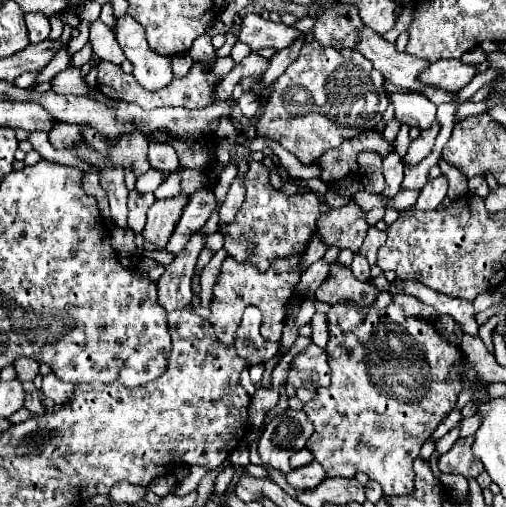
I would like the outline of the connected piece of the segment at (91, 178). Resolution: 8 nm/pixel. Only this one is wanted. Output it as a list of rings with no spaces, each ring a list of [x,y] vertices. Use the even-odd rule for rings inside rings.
[[[89,171],[87,175],[83,175],[83,191],[85,191],[87,195],[93,195],[93,197],[97,199],[101,216],[106,220],[110,220],[109,201],[107,201],[107,193],[105,193],[105,191],[101,189],[101,185],[99,185],[99,173]]]

